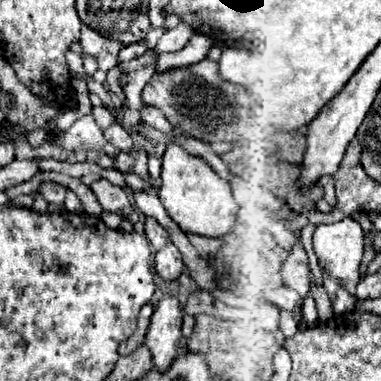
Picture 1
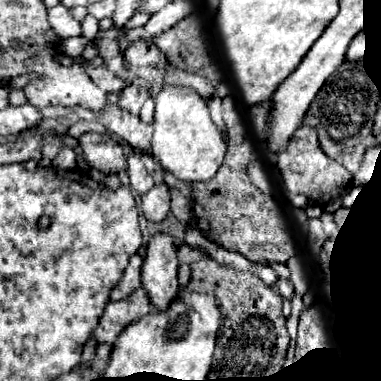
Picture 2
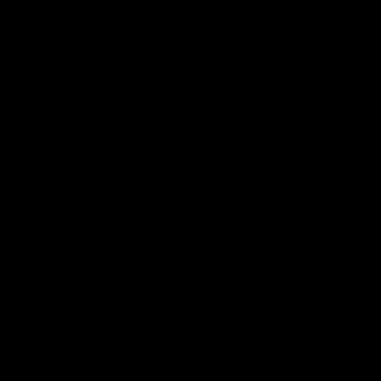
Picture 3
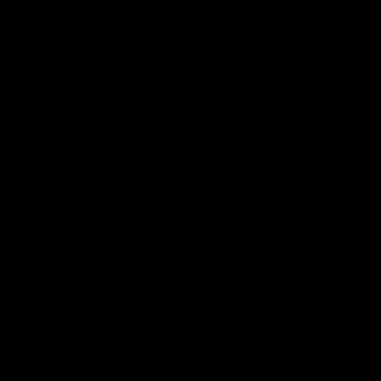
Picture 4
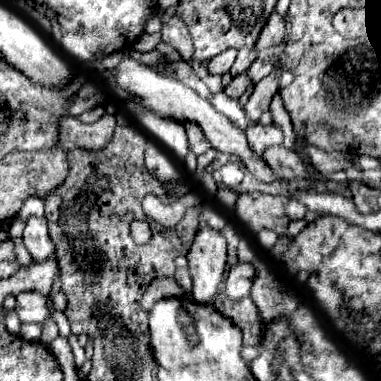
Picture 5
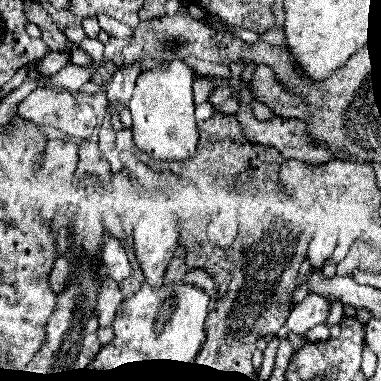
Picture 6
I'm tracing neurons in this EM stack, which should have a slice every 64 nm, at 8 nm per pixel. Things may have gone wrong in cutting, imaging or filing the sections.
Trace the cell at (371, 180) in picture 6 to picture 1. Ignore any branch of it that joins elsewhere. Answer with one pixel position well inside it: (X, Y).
(355, 191)

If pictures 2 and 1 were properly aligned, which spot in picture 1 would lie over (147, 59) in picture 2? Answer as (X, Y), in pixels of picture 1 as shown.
(148, 114)

